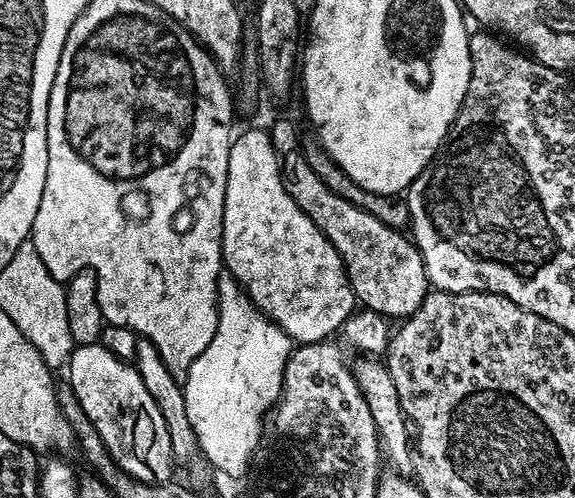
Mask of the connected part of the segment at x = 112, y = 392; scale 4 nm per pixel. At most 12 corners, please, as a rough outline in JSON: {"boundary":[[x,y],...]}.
{"boundary":[[75,346],[69,381],[115,463],[173,474],[169,432],[134,365]]}

